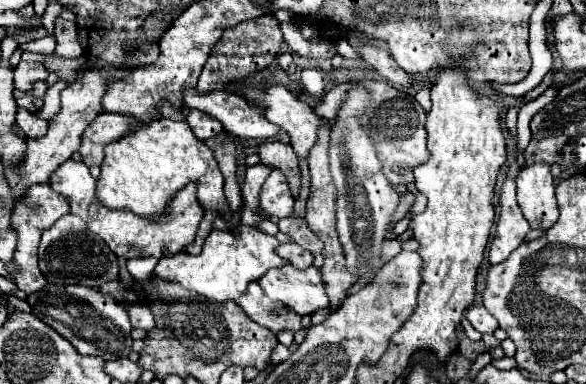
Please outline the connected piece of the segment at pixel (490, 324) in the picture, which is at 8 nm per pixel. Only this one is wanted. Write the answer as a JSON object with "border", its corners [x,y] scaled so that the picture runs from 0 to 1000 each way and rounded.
{"border":[[[805,794],[795,815],[795,831],[819,867],[843,867],[850,857],[850,836],[829,810],[826,794]]]}

